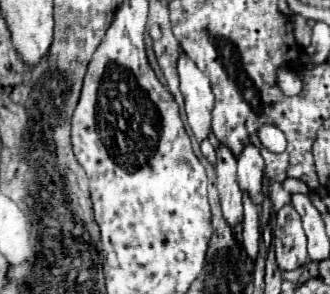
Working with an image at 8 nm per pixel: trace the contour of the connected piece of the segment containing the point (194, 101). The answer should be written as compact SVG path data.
M184 52L178 56L178 76L180 76L180 90L184 96L188 124L196 136L196 140L204 140L210 132L212 120L212 106L214 94L210 90L210 82L204 72L200 72Z

